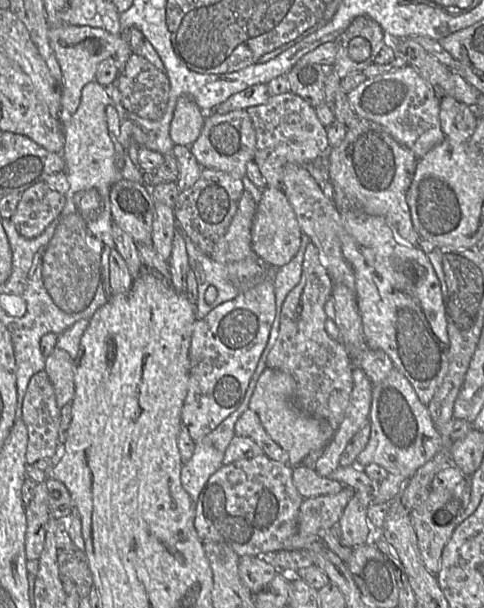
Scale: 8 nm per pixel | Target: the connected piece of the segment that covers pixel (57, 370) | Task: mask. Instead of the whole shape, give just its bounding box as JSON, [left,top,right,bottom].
[44,348,75,408]

